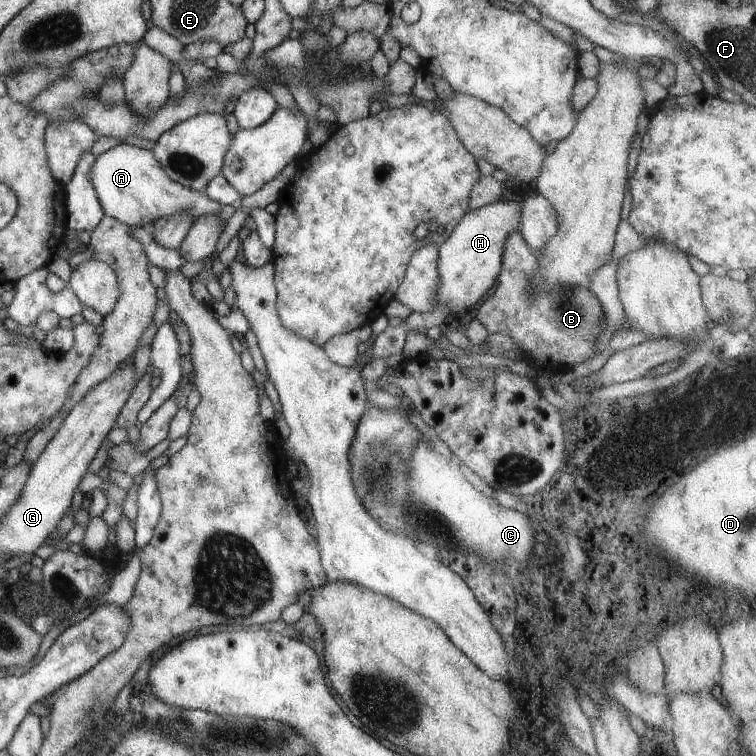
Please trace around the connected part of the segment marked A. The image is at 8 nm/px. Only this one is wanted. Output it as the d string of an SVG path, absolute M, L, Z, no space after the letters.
M126 142L96 157L90 180L96 189L104 214L117 218L131 228L148 228L149 223L178 213L189 213L193 219L192 225L200 217L217 215L225 228L235 212L234 207L210 199L206 192L201 193L173 181L164 172L151 150L135 147Z

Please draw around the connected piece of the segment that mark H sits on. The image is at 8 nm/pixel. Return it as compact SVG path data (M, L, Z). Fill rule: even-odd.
M500 200L470 209L458 221L450 236L439 246L440 282L436 307L446 306L449 314L464 314L494 286L501 271L503 252L509 234L519 226L523 201Z

